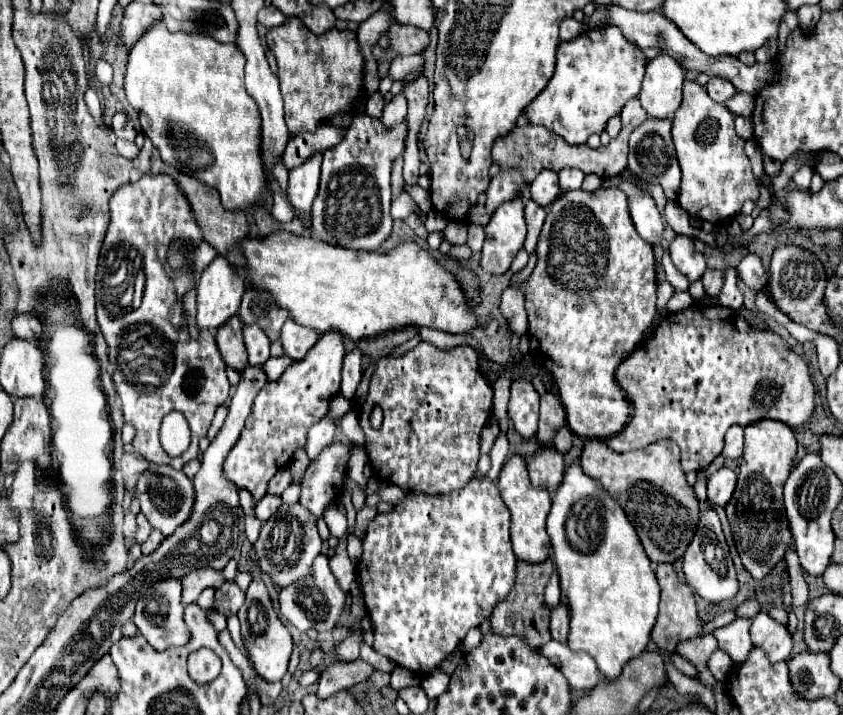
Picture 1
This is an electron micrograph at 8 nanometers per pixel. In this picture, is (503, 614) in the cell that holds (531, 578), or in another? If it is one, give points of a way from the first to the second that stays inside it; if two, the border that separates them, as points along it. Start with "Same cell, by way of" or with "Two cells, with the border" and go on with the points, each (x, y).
Same cell, by way of (520, 601)

